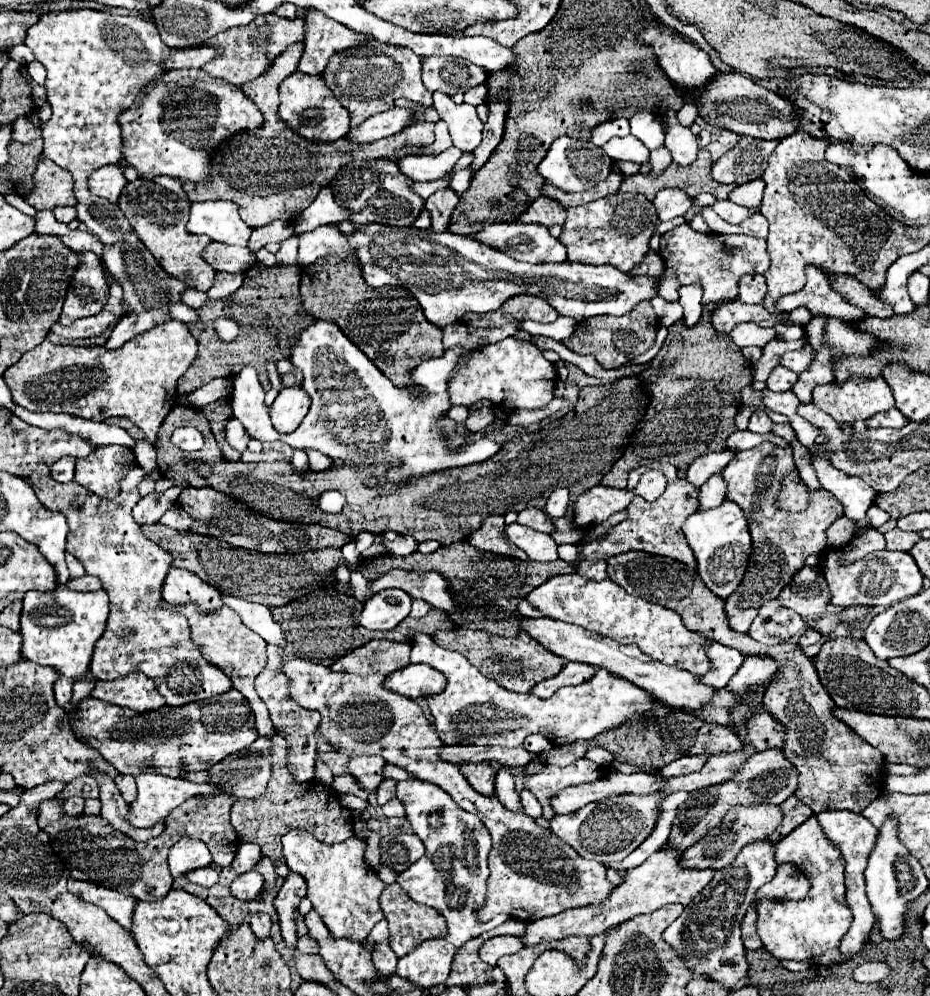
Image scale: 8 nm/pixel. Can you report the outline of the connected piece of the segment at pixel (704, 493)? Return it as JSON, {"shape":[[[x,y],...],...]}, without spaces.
{"shape":[[[711,475],[711,479],[707,479],[707,483],[701,487],[699,509],[717,507],[719,503],[723,503],[725,495],[727,495],[727,483],[723,481],[723,477],[721,475]]]}

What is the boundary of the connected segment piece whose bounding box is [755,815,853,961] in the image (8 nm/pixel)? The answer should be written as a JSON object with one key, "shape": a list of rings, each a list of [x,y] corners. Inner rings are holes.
{"shape":[[[815,815],[775,845],[775,861],[777,865],[791,863],[793,867],[803,871],[811,883],[811,891],[801,901],[761,899],[755,905],[759,915],[757,933],[763,941],[763,947],[777,959],[795,961],[811,961],[813,957],[819,957],[829,949],[837,949],[853,919],[851,909],[845,901],[845,863],[839,851],[835,851],[835,847],[827,843],[823,831],[819,831]]]}

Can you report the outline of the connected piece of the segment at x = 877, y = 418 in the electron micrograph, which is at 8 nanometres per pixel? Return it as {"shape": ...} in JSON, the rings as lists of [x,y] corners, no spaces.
{"shape":[[[895,407],[891,409],[891,411],[887,411],[887,413],[877,413],[877,415],[873,415],[873,417],[869,417],[867,421],[865,421],[865,425],[869,427],[869,429],[879,429],[879,427],[903,427],[903,425],[907,425],[909,421],[903,417],[903,413],[901,411],[897,411]]]}

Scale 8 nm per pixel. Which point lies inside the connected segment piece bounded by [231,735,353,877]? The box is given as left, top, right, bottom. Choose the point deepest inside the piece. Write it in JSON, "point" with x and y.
{"point":[286,805]}

